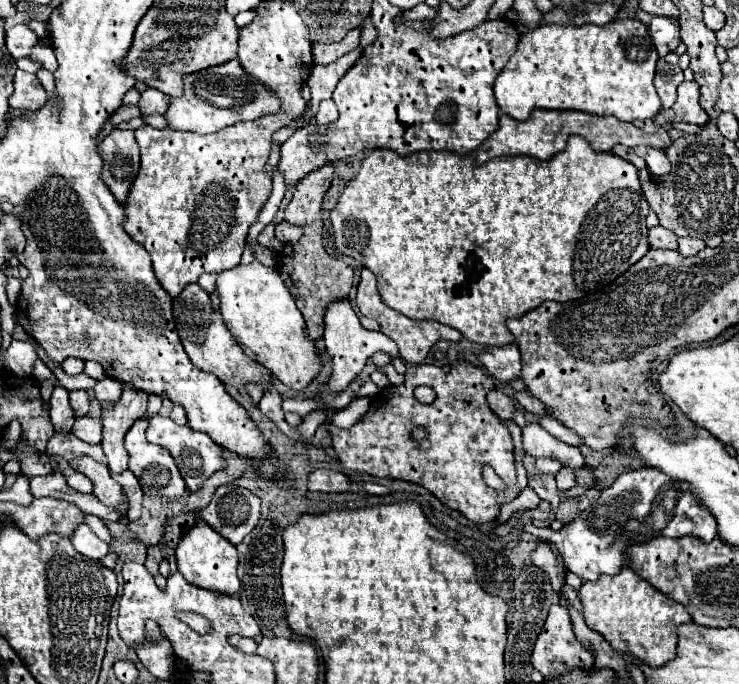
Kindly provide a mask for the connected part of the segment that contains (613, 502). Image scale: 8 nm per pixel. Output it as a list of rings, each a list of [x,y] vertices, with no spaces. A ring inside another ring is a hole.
[[[641,468],[621,474],[577,520],[559,532],[537,528],[535,536],[543,536],[557,546],[569,572],[583,580],[597,580],[601,574],[617,574],[627,564],[627,548],[657,536],[679,538],[697,536],[711,542],[717,536],[717,520],[707,508],[697,504],[687,484],[669,480],[657,468]]]

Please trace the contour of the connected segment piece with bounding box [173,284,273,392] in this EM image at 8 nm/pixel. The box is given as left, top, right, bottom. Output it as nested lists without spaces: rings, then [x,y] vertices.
[[[189,284],[177,298],[173,298],[173,316],[177,324],[179,338],[185,346],[185,352],[189,354],[191,362],[209,374],[215,374],[223,384],[229,386],[245,386],[245,384],[259,384],[265,392],[271,390],[273,376],[267,368],[253,362],[237,344],[233,334],[225,328],[225,322],[221,320],[221,312],[211,306],[209,294],[199,284]]]

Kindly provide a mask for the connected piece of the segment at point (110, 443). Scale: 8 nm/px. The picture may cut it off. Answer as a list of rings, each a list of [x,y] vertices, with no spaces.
[[[123,384],[123,394],[119,402],[113,406],[103,408],[101,422],[103,422],[101,446],[105,450],[111,474],[119,474],[127,470],[129,454],[125,450],[124,438],[133,422],[147,412],[147,394],[139,388],[131,388]]]

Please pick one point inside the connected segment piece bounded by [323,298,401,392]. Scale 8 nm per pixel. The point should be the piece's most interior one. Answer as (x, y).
(349, 345)

